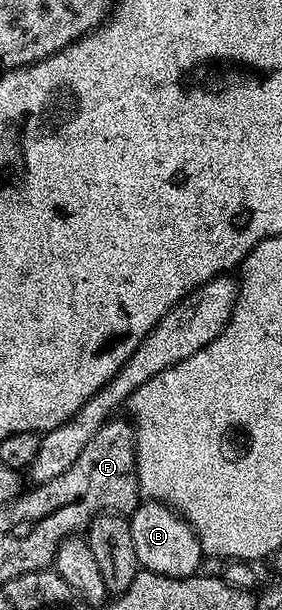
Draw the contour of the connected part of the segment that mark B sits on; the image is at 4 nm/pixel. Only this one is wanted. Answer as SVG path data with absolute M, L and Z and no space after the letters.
M155 500L141 501L130 516L130 536L134 536L134 552L138 552L141 567L171 578L191 578L197 573L206 555L200 547L200 537L192 525L171 506Z

